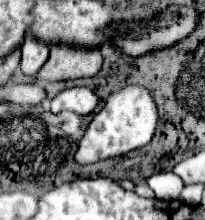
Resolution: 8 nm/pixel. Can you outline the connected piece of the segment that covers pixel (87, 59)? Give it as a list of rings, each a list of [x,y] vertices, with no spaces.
[[[52,44],[50,58],[36,74],[42,82],[74,80],[84,76],[94,76],[102,66],[100,48],[80,48],[68,44]]]

